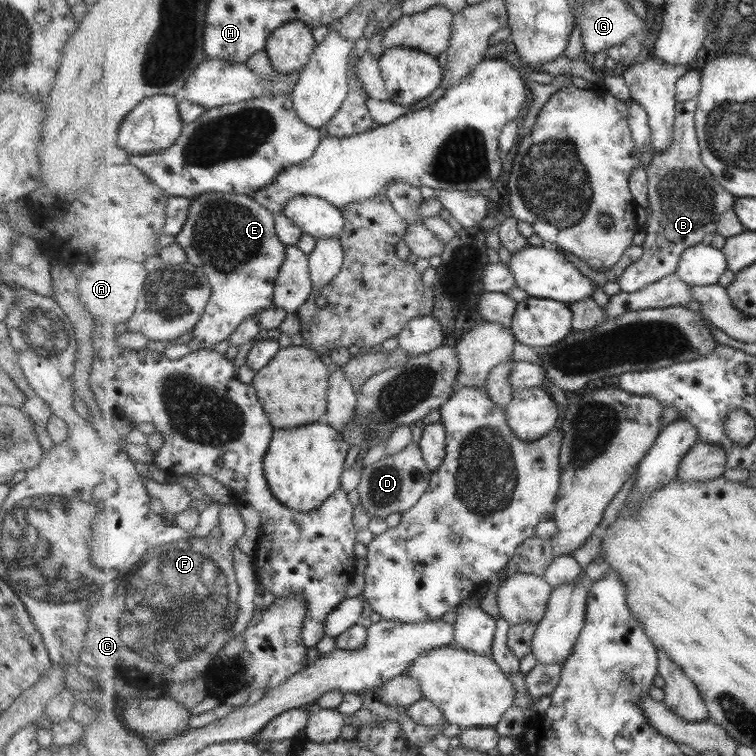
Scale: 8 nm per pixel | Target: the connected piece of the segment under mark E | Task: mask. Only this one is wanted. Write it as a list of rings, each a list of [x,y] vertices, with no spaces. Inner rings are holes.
[[[214,192],[193,198],[189,220],[176,236],[176,242],[187,252],[189,262],[201,266],[209,276],[213,295],[207,303],[205,314],[193,329],[193,339],[188,343],[190,352],[211,349],[215,344],[229,340],[247,318],[258,315],[274,304],[277,277],[287,258],[286,244],[278,236],[274,215],[250,195]]]

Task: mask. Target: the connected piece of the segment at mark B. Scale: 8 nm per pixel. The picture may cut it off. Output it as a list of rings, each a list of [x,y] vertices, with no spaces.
[[[697,98],[678,103],[671,146],[661,154],[653,152],[651,162],[646,166],[651,206],[644,227],[645,253],[641,260],[632,264],[618,280],[623,292],[634,293],[643,290],[667,275],[676,273],[683,252],[705,242],[707,235],[717,233],[719,219],[737,202],[736,196],[719,184],[702,160],[695,120],[697,106]]]

